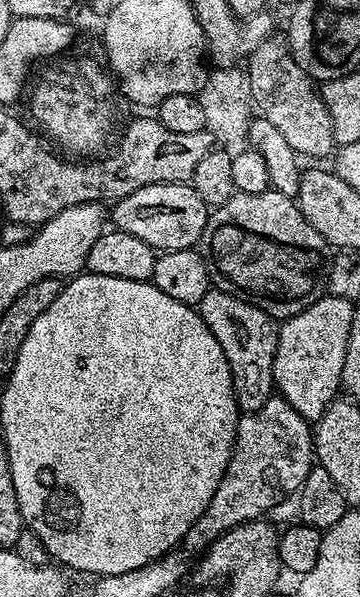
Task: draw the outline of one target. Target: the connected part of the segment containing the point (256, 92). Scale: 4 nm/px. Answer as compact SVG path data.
M275 31L270 34L267 40L259 43L247 59L245 70L254 108L260 116L270 121L279 130L298 155L323 157L329 154L332 148L334 150L335 142L330 112L327 111L325 101L321 99L320 94L316 91L312 78L309 78L303 69L295 63L294 57L291 56L289 51L288 36L284 32Z

